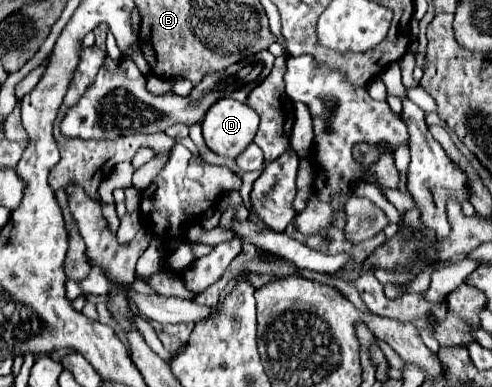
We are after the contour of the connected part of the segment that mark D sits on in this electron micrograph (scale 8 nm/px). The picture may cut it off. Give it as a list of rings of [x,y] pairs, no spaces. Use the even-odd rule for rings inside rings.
[[[222,98],[204,116],[202,132],[206,144],[220,156],[238,158],[252,144],[260,116],[244,102]]]

